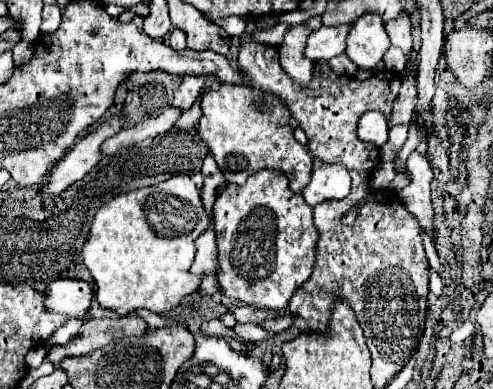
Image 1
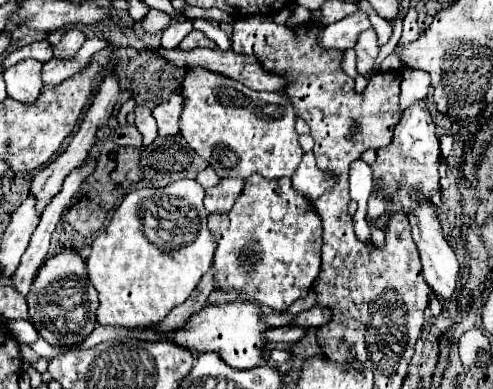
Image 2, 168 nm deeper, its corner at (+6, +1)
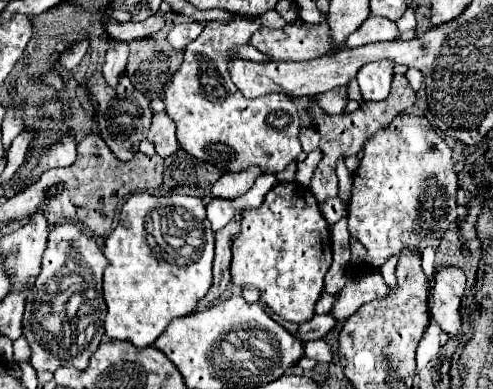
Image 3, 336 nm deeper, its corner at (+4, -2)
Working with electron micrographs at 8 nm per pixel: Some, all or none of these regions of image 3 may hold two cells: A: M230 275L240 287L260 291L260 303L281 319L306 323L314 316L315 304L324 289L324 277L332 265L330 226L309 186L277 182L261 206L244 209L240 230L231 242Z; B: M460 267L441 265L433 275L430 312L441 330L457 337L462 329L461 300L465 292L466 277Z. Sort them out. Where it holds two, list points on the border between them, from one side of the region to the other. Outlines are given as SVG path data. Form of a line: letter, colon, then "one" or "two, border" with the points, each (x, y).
A: one
B: one

